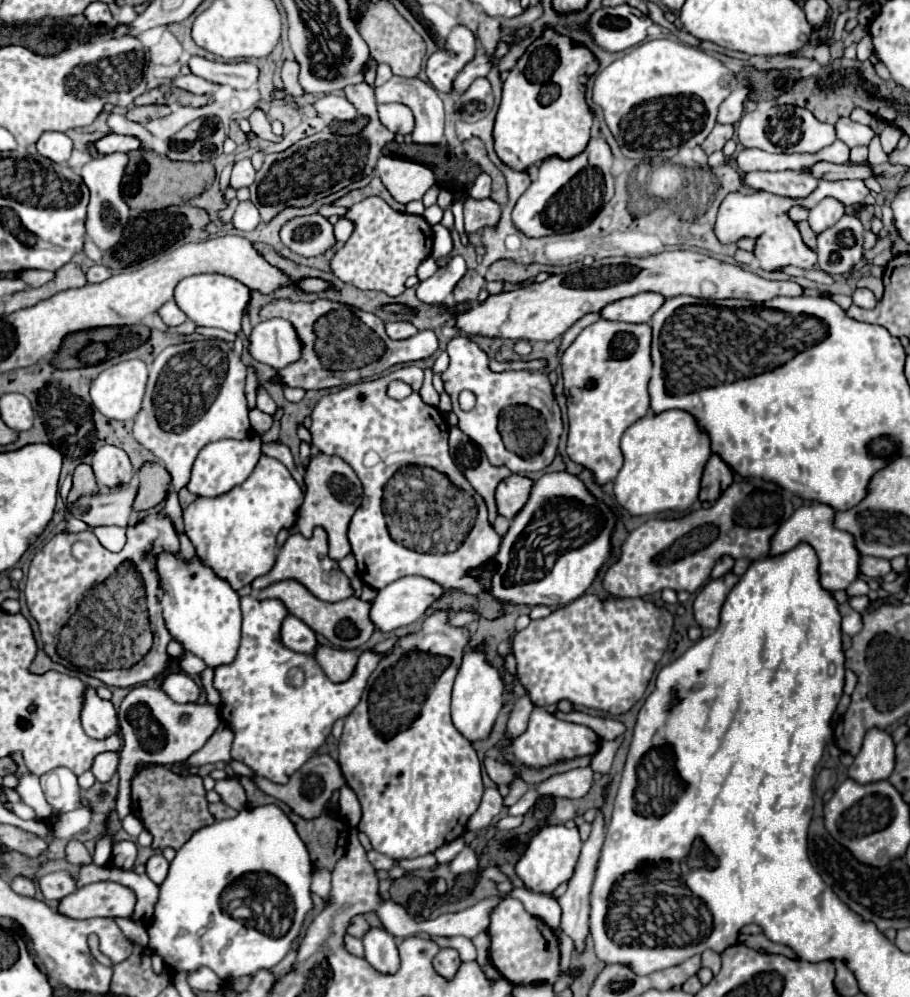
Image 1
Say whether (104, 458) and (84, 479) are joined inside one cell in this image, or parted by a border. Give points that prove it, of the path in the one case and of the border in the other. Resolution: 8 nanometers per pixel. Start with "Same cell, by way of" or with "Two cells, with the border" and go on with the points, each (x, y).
Two cells, with the border (90, 464), (90, 466), (93, 468), (93, 473), (95, 474), (96, 482), (98, 483), (98, 486), (100, 486), (101, 490)

